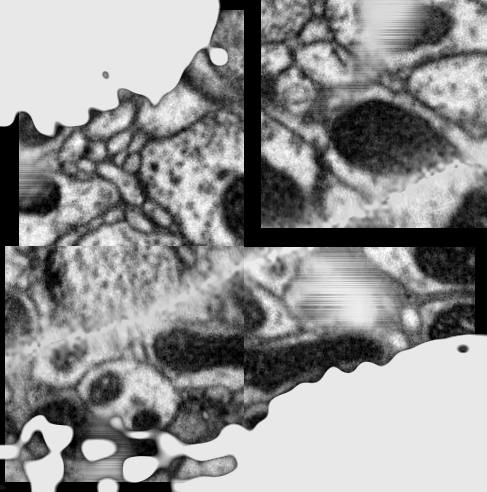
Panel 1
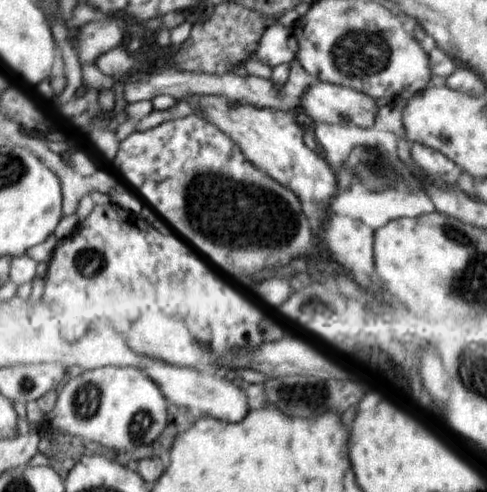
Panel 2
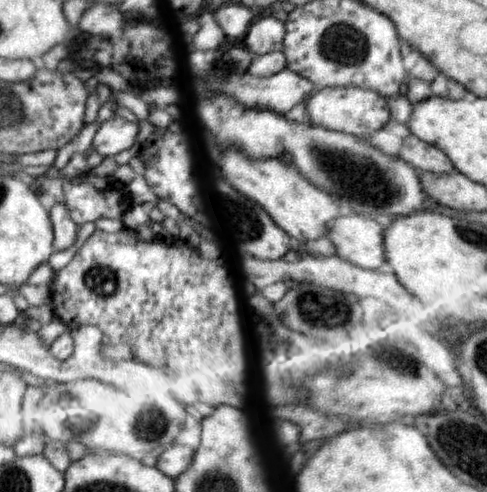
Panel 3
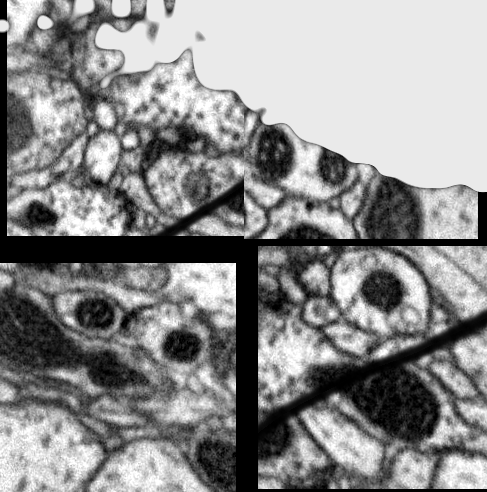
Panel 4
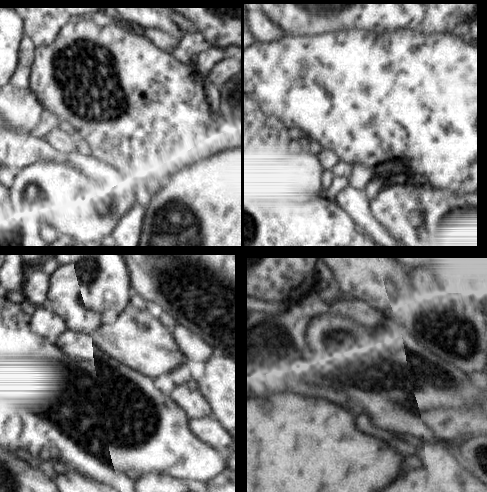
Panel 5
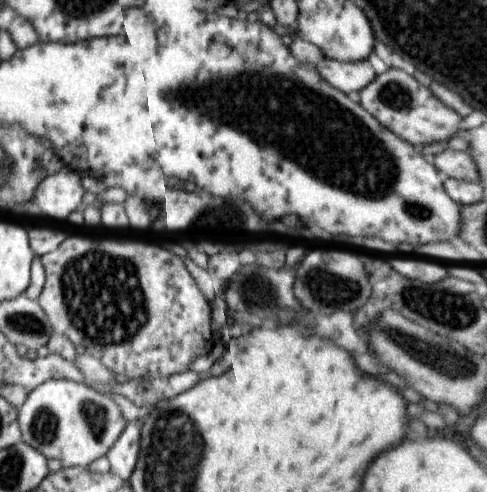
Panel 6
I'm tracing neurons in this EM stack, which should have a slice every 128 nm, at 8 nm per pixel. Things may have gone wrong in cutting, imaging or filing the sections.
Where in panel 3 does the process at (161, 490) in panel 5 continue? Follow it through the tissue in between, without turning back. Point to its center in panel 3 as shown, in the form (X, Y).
(358, 237)

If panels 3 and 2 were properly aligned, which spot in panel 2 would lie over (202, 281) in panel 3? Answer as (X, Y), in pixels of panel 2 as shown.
(196, 270)

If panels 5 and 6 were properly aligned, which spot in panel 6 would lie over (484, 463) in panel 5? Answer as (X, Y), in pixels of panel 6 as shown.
(476, 437)

